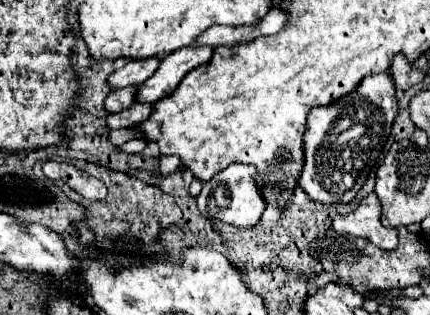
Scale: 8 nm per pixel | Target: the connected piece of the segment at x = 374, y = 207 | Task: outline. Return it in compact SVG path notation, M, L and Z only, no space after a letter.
M374 192L362 198L356 210L348 214L336 214L332 226L340 234L366 238L382 250L394 250L398 242L396 228L384 228L380 224L380 202Z

